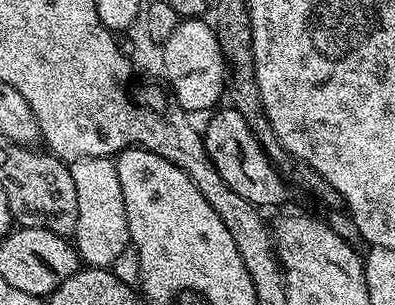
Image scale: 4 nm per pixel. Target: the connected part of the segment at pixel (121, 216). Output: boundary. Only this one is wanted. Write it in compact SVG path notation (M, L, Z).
M108 156L79 158L69 164L77 198L77 255L90 268L109 268L130 247L127 210L123 206L123 186L119 186L117 165Z

